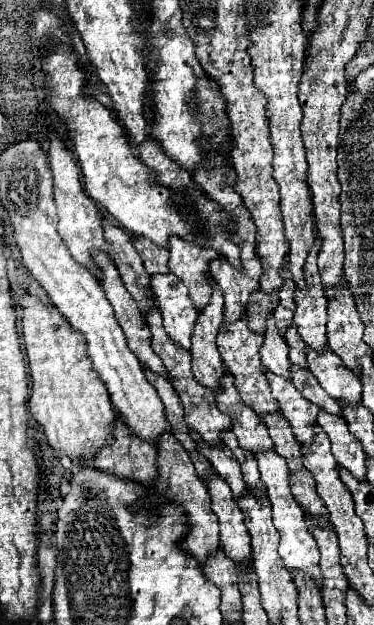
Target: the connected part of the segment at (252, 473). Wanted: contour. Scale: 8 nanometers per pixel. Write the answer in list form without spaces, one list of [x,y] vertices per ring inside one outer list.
[[[227,431],[227,433],[223,435],[223,443],[231,449],[231,453],[235,455],[235,459],[239,461],[247,487],[253,491],[253,495],[257,495],[257,497],[261,499],[263,493],[265,493],[265,483],[261,483],[261,479],[259,479],[257,459],[255,459],[253,455],[249,455],[245,449],[239,447],[239,443],[237,443],[237,439],[235,439],[235,435],[233,435],[231,431]]]

